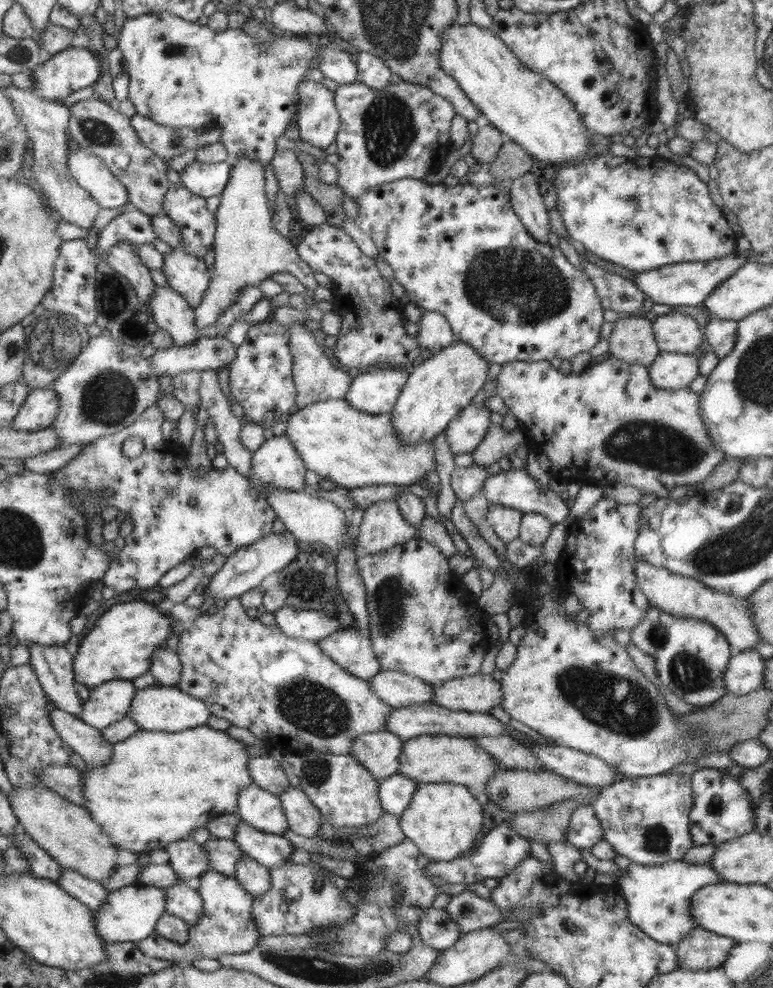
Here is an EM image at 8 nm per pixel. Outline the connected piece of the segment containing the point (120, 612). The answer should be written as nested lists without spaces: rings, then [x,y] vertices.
[[[144,599],[112,605],[102,614],[95,628],[79,645],[78,652],[74,656],[74,664],[72,664],[74,680],[88,688],[94,688],[99,684],[107,683],[114,679],[132,680],[142,676],[142,674],[146,674],[149,671],[150,664],[152,664],[154,652],[158,648],[172,647],[174,642],[179,638],[175,638],[175,634],[173,634],[172,623],[175,621],[164,613],[165,606],[156,605]]]

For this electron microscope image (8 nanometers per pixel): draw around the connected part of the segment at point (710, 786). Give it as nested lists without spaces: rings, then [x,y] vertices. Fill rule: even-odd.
[[[702,768],[691,775],[693,805],[691,808],[690,835],[696,845],[719,845],[720,843],[735,839],[757,828],[756,813],[752,809],[752,795],[740,783],[738,775],[732,776],[716,768]]]

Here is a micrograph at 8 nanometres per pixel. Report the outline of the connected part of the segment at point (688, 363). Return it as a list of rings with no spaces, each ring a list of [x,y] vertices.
[[[660,351],[648,367],[652,384],[671,391],[686,388],[699,375],[694,355]]]

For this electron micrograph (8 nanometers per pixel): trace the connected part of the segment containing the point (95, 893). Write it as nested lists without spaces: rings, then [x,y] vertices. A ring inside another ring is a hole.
[[[62,868],[62,876],[58,878],[58,885],[93,911],[98,910],[100,904],[104,906],[108,900],[108,889],[102,887],[100,882],[86,878],[79,872],[68,868]]]

